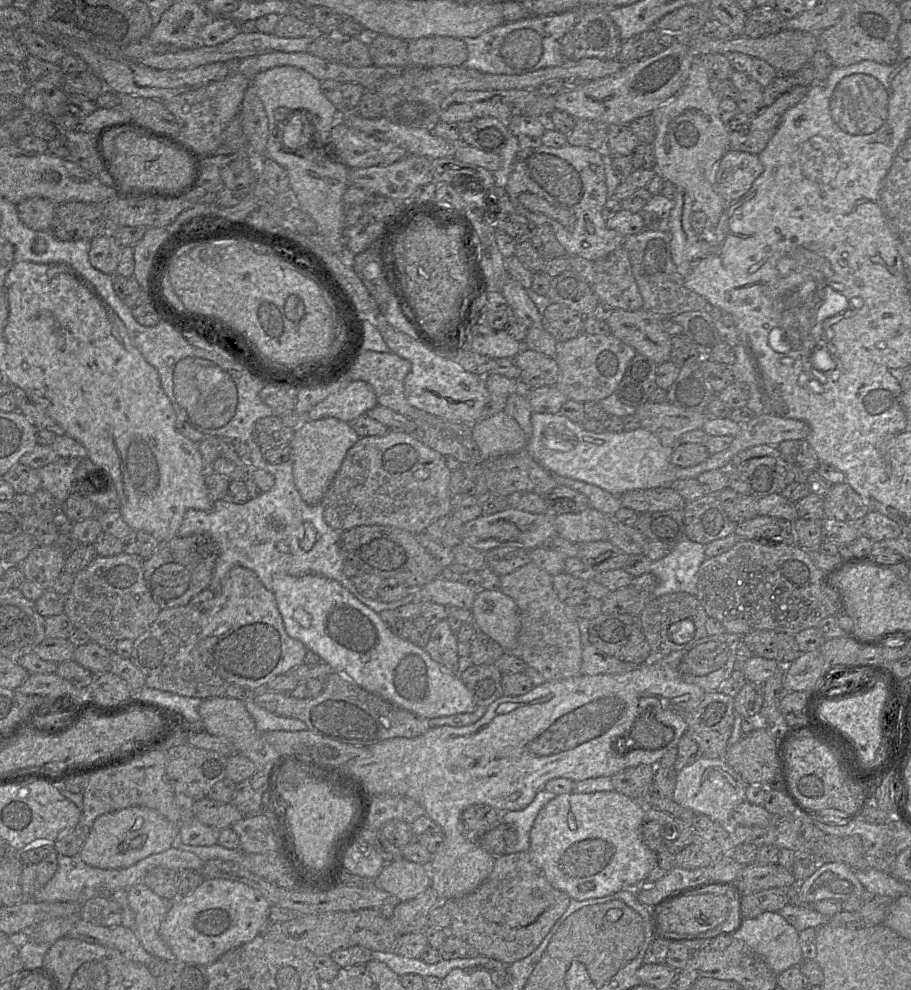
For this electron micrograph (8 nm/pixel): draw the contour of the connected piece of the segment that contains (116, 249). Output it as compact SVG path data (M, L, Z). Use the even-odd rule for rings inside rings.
M111 232L103 233L91 240L89 261L97 270L112 275L118 267L121 249Z

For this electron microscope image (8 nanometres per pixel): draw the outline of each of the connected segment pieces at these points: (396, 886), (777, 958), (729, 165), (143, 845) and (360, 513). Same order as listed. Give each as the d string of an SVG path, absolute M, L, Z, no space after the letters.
M403 858L386 863L374 881L380 889L392 894L400 902L418 897L431 886L428 866Z
M762 912L755 918L746 919L736 938L743 940L775 974L799 966L804 961L799 932L778 912Z
M728 150L717 166L716 191L727 203L734 202L748 193L763 171L758 155Z
M131 806L106 813L94 821L79 852L81 860L100 869L127 868L156 853L164 852L178 841L178 825L146 806Z
M389 430L381 436L360 437L347 451L340 469L320 502L324 520L337 531L361 525L382 525L417 535L425 531L433 521L452 513L453 495L449 486L451 472L441 453L428 447L412 434Z

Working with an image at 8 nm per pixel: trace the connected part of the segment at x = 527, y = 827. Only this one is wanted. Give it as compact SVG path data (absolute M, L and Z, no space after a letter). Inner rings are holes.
M543 788L525 809L500 813L498 823L505 823L516 831L515 843L506 847L505 854L528 852L534 821L542 808L556 796Z

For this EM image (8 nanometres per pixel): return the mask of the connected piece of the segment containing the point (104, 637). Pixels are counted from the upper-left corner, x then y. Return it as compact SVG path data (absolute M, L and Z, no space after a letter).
M121 552L114 556L98 556L83 570L73 576L73 585L64 597L63 613L74 629L83 631L90 641L111 649L123 639L135 640L156 620L161 608L151 597L144 579L143 559L138 555Z

